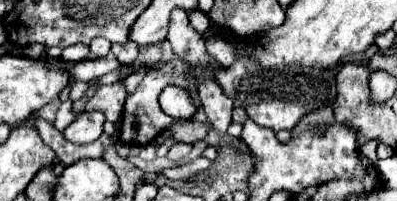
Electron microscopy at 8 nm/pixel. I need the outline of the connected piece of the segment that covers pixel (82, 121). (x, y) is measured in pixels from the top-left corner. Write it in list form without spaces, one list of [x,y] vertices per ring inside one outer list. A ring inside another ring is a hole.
[[[85,111],[63,131],[63,135],[67,141],[77,145],[93,143],[95,139],[101,137],[103,123],[105,123],[105,115],[101,111],[91,111],[91,113]]]

